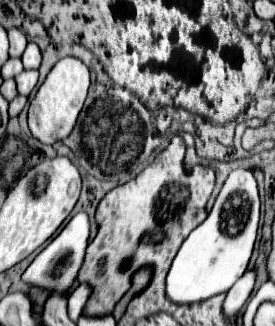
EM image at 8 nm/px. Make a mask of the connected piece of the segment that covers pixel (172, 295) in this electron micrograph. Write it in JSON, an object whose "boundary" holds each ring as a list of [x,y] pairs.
{"boundary":[[[235,169],[223,183],[207,219],[183,241],[167,275],[167,297],[173,303],[197,303],[225,293],[245,273],[259,229],[259,189],[249,169]]]}

